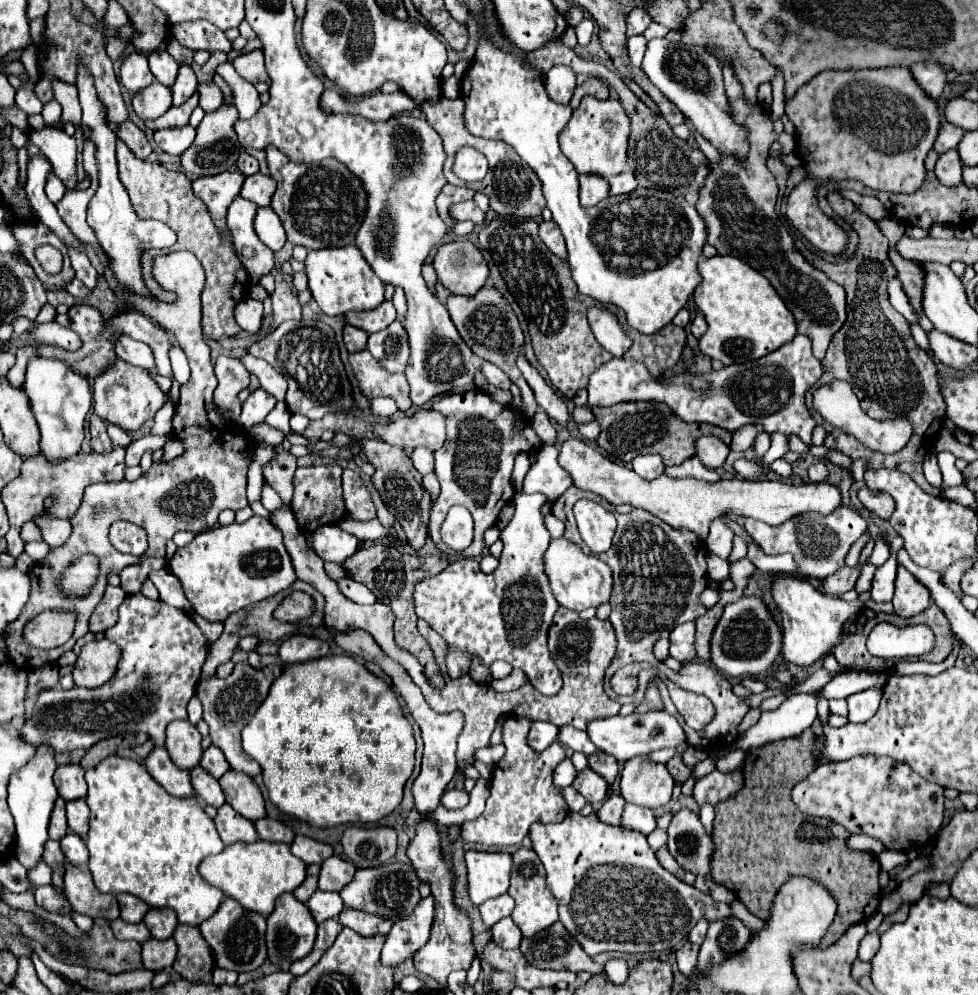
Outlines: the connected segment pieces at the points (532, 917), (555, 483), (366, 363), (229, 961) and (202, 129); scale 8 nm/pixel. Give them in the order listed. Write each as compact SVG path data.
M518 848L516 852L512 852L512 860L514 862L512 862L510 888L508 888L508 894L516 900L512 920L520 928L522 936L528 938L528 936L534 936L536 932L552 926L558 920L558 904L556 904L556 898L546 888L544 866L532 848Z
M544 446L538 460L528 470L524 478L524 486L522 490L518 490L518 494L542 492L548 496L550 502L554 502L570 486L572 486L572 478L568 478L568 472L564 472L558 466L556 446Z
M368 350L350 354L350 364L354 368L354 374L360 382L360 388L364 396L376 398L376 396L392 396L396 398L396 404L400 410L408 410L412 406L408 398L408 382L404 374L390 374L386 372Z
M224 898L218 912L210 916L206 922L202 922L198 928L204 940L210 944L218 968L248 972L248 970L256 970L266 960L266 942L264 942L266 918L262 914L242 908L240 902L236 902L234 898Z
M224 104L220 110L204 116L200 126L196 128L194 144L182 154L182 168L186 170L186 174L210 176L210 174L220 174L224 170L232 170L236 166L236 160L242 152L240 142L236 140L236 132L234 132L236 120L238 120L238 110L234 104L230 104L230 106Z

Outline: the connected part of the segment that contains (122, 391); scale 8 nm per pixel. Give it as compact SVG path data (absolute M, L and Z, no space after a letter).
M116 360L102 376L94 380L94 412L100 418L124 428L126 432L136 432L146 422L154 420L164 402L166 394L158 388L158 384L148 376L146 370L130 366L122 360Z

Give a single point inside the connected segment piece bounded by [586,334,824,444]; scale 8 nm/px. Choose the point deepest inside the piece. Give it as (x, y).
(770, 391)

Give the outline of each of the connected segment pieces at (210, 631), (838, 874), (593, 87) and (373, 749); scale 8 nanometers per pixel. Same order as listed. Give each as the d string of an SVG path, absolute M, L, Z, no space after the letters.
M194 611L189 612L190 618L200 626L200 630L204 632L204 636L210 640L210 642L216 642L222 634L222 622L210 622L210 620L202 620L202 617Z
M804 730L800 736L794 738L784 738L770 742L760 748L752 748L746 752L746 762L744 762L744 788L732 796L726 802L720 802L716 806L716 820L714 820L714 854L710 860L710 876L714 882L726 886L732 890L744 906L758 918L766 920L768 918L768 908L772 898L776 896L778 888L784 884L788 878L786 874L802 874L802 876L812 876L820 880L834 896L838 902L838 914L834 918L834 924L830 926L828 934L822 940L820 948L828 948L834 944L850 926L866 922L872 914L878 912L880 904L880 884L878 884L878 874L880 874L880 864L874 854L868 852L854 852L846 848L846 838L850 836L840 824L834 824L832 820L826 818L810 818L798 812L794 806L790 792L794 784L804 780L814 768L814 756L812 756L812 744L816 736L812 730Z
M590 78L590 80L584 82L582 86L576 86L574 96L572 96L572 100L570 100L570 108L576 110L576 108L580 106L580 100L582 100L584 96L596 96L598 100L604 100L604 98L608 98L608 88L606 88L598 78Z
M324 656L320 660L286 666L272 684L268 700L242 730L242 746L262 766L270 800L316 828L340 824L368 824L388 816L402 800L402 788L414 768L416 742L396 694L368 668L350 656Z

